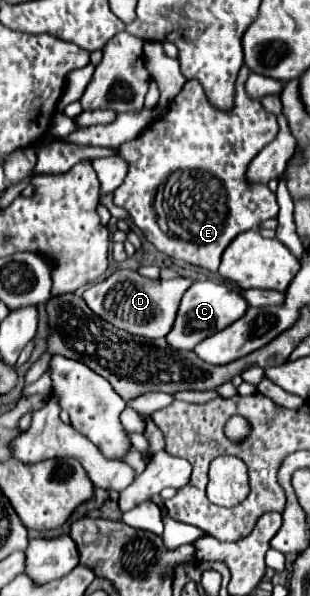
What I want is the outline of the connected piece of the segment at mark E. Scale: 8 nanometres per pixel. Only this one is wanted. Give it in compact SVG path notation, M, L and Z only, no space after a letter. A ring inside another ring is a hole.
M242 66L238 74L238 98L232 110L216 110L208 102L208 98L204 98L204 88L200 86L200 82L188 80L182 92L170 104L166 118L152 122L144 134L140 134L138 138L118 148L120 156L128 160L130 170L128 170L126 180L114 190L114 204L124 208L130 214L132 224L160 252L164 252L170 258L206 268L210 272L218 270L224 248L238 234L260 226L264 220L278 218L276 193L273 193L266 185L248 185L244 178L250 158L254 158L264 146L268 146L268 142L276 136L276 130L278 130L276 116L266 112L260 102L252 102L246 96L244 82L248 74L250 70Z

